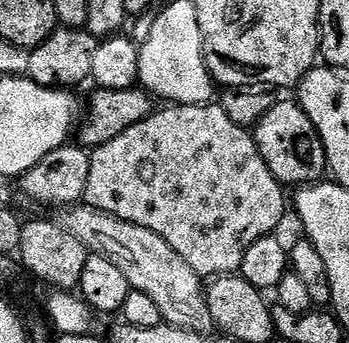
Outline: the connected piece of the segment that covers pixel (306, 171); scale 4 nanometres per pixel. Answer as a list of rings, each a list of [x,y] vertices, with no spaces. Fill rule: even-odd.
[[[294,99],[276,102],[273,110],[269,110],[269,114],[265,114],[265,118],[255,125],[253,135],[261,158],[280,184],[310,186],[324,179],[328,171],[327,155],[319,140],[319,131],[313,126],[309,114],[305,114],[305,110]]]

